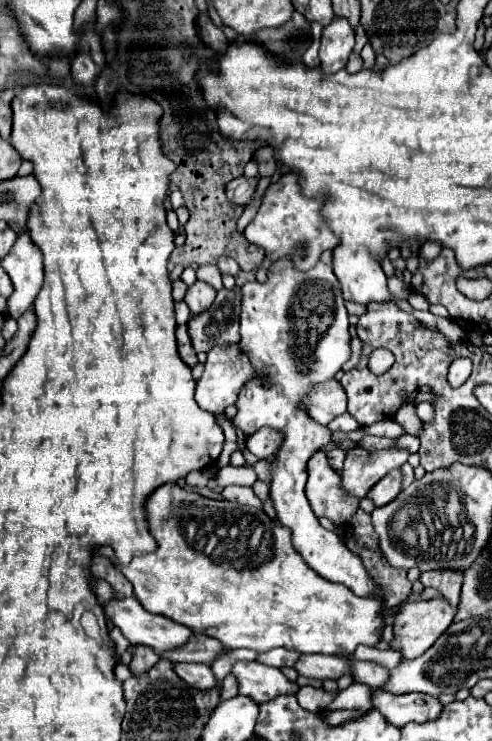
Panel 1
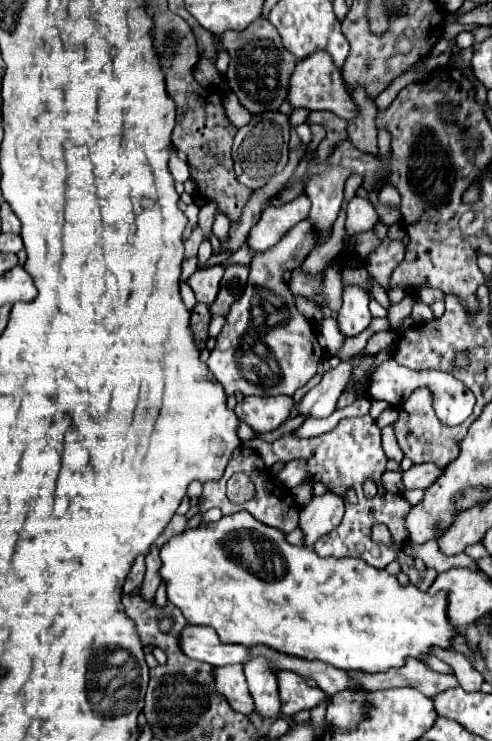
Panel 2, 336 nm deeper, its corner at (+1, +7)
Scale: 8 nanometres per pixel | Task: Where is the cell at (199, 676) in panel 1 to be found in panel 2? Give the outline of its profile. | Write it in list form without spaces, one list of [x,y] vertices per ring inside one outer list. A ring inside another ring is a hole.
[[[242,665],[218,667],[216,669],[216,689],[228,699],[234,711],[244,713],[244,715],[250,715],[254,711],[252,695],[248,691]]]

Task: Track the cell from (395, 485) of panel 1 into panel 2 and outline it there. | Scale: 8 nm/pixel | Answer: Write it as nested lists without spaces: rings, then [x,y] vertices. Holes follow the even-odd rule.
[[[434,463],[412,465],[408,471],[402,473],[402,483],[406,489],[428,489],[440,475],[442,469],[436,467]]]

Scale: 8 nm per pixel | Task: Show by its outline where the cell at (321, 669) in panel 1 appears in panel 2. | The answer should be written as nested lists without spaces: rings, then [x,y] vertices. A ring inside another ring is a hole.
[[[408,659],[404,667],[390,669],[384,673],[348,673],[352,679],[360,681],[364,691],[378,691],[378,689],[392,689],[392,687],[414,687],[426,697],[434,697],[446,689],[458,685],[454,675],[442,675],[428,669],[418,659]]]

